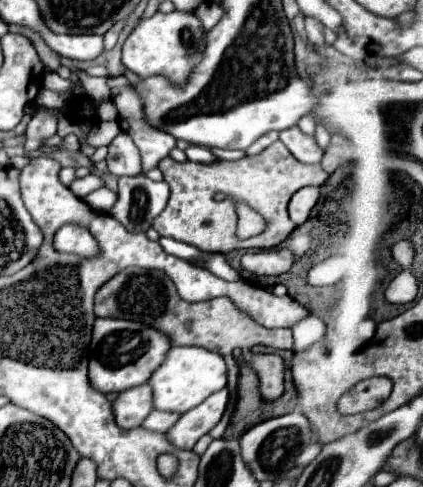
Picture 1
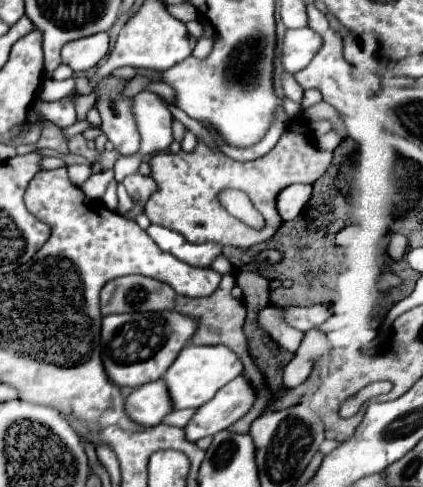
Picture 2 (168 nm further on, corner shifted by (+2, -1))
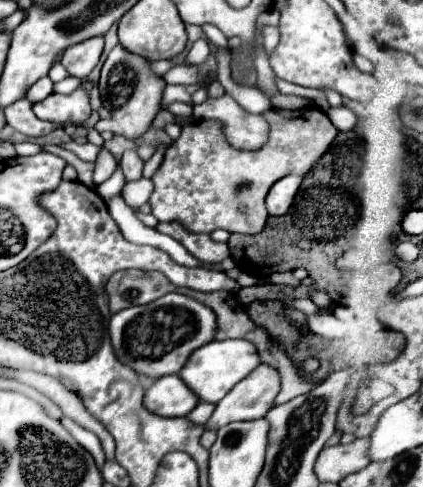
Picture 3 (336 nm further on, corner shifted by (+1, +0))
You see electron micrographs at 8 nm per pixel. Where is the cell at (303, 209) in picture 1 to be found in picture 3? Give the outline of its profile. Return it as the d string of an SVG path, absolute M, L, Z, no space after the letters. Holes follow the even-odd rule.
M297 175L279 179L271 187L271 191L267 195L267 211L269 211L269 215L275 215L275 217L285 215L289 211L289 207L293 205L293 199L295 199L299 187L301 187L301 177L297 177Z

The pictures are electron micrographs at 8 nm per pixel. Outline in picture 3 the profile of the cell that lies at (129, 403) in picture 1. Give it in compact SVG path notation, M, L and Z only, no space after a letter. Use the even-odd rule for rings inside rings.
M177 375L157 379L143 397L145 409L161 417L185 417L197 403L197 397Z

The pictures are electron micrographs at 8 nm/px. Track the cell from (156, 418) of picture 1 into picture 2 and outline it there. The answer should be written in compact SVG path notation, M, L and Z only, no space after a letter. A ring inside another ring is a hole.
M174 410L170 412L166 418L164 418L164 424L170 424L170 426L178 426L178 428L184 428L188 424L188 420L192 418L192 412L196 410Z

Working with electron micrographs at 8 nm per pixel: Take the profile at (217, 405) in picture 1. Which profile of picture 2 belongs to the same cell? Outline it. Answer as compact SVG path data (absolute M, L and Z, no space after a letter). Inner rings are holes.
M244 376L234 378L210 402L198 408L198 412L184 428L186 438L190 442L196 442L204 436L214 436L216 432L230 428L234 422L248 414L254 400L256 390L252 388L252 384Z

